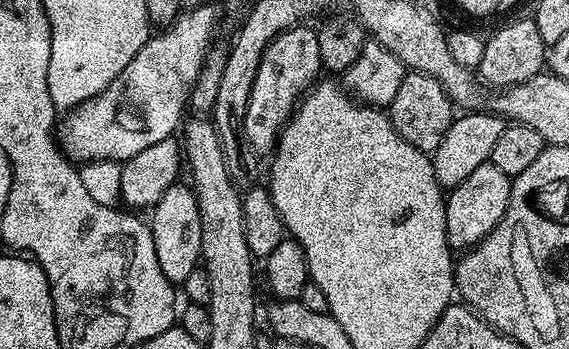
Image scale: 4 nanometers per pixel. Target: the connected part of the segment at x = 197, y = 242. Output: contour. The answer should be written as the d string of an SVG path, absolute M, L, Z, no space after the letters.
M187 183L171 184L158 198L155 208L151 209L150 227L154 238L154 254L158 254L158 266L162 266L162 274L174 286L183 285L186 278L201 263L202 250L202 218L198 210L196 195Z

